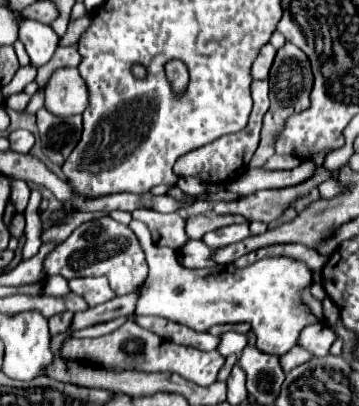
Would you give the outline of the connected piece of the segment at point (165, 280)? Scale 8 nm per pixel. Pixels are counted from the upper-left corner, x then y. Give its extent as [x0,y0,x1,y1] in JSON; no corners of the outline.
[130,221,322,355]

